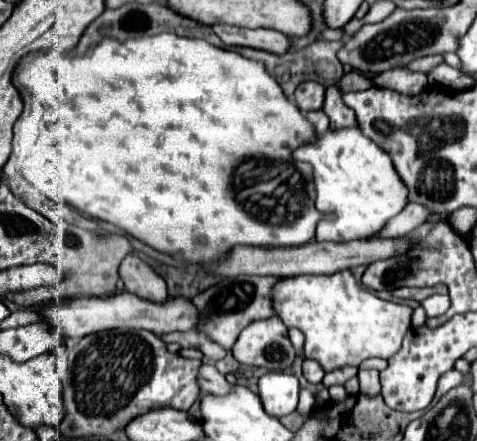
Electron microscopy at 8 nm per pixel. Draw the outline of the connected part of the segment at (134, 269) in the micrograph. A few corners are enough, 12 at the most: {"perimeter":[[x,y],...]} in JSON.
{"perimeter":[[141,258],[119,266],[125,290],[151,302],[169,298],[165,280]]}

